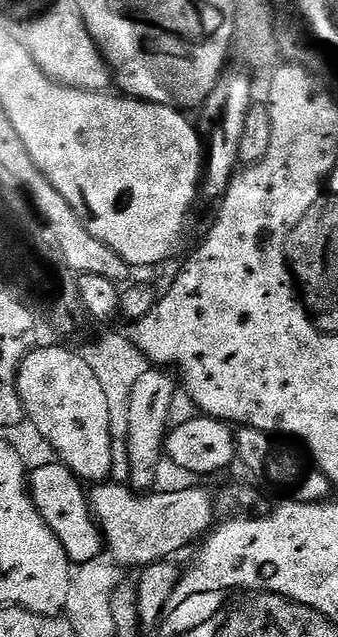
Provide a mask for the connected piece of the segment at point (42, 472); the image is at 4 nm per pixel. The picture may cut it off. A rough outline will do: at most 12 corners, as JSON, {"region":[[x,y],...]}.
{"region":[[61,462],[30,470],[30,498],[71,563],[104,553],[83,483]]}

